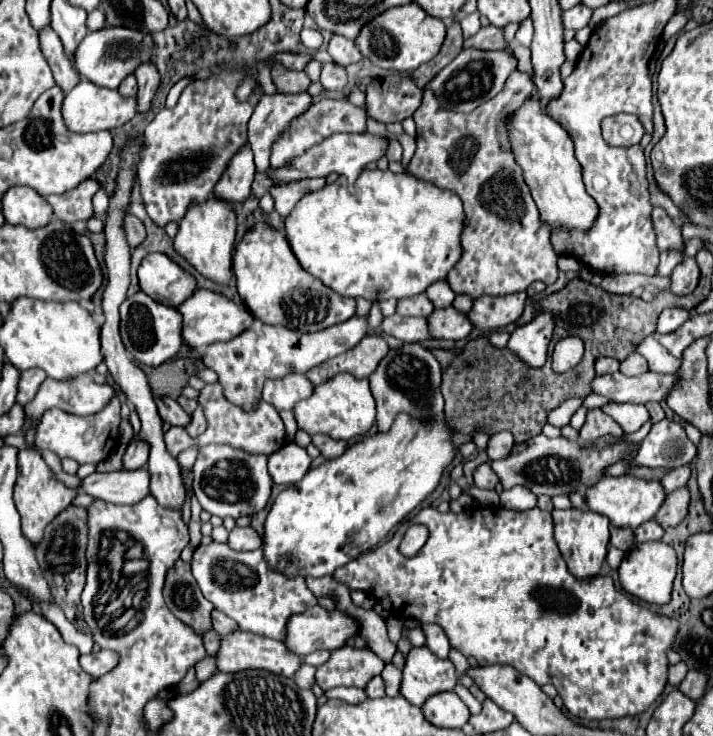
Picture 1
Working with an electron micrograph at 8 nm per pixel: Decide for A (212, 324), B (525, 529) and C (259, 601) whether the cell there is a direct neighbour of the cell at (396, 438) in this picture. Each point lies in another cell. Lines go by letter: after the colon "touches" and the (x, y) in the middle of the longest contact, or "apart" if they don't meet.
A: apart
B: touches (374, 547)
C: touches (278, 570)

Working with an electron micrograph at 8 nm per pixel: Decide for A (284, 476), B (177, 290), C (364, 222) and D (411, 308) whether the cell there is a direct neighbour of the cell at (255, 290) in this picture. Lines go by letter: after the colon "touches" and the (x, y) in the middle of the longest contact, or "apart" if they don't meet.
A: apart
B: apart
C: touches (311, 273)
D: apart

